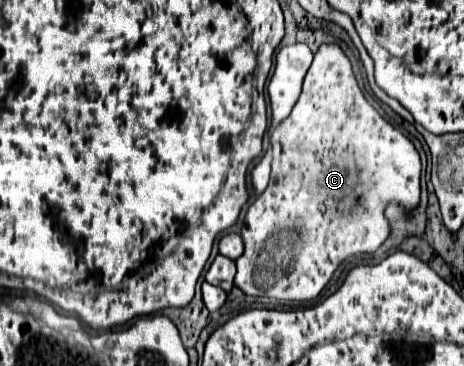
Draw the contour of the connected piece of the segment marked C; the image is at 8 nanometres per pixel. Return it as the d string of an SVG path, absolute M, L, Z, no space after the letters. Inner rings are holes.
M337 44L319 46L297 104L271 134L271 148L271 180L267 190L247 210L241 230L245 252L235 262L235 286L249 296L269 296L277 300L315 298L331 280L339 262L361 252L375 252L385 242L389 236L389 224L383 216L387 202L395 200L405 208L415 208L419 204L421 162L417 150L400 129L389 124L365 100L351 62ZM283 232L289 234L289 244L283 244Z

